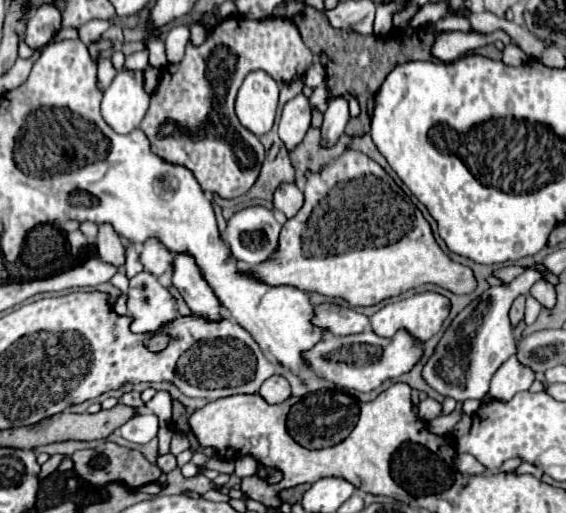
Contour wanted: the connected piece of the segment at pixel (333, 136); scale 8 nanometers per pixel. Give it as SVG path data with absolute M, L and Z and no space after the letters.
M337 97L331 101L323 115L323 125L321 125L321 147L333 147L337 139L341 137L345 125L349 121L349 107L343 97Z

